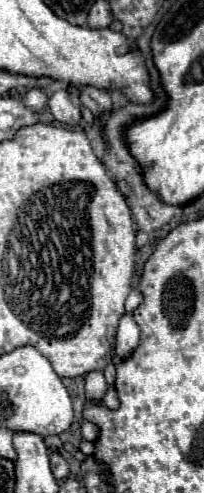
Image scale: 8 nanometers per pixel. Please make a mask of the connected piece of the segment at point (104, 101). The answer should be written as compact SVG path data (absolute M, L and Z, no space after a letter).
M83 86L79 90L79 100L85 108L89 108L93 114L101 114L105 110L111 110L111 96L95 86Z

